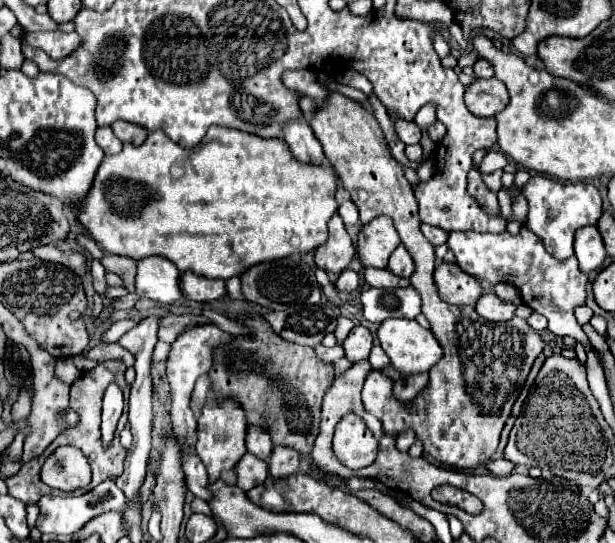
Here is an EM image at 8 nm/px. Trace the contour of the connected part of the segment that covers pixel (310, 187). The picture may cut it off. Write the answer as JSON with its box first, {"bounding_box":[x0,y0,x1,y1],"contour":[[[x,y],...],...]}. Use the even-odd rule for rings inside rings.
{"bounding_box":[77,127,337,279],"contour":[[[213,127],[207,131],[205,139],[197,149],[185,149],[177,143],[173,143],[163,131],[153,131],[147,135],[145,143],[139,147],[133,147],[131,143],[123,143],[121,153],[117,155],[105,155],[101,161],[95,181],[87,193],[87,197],[79,203],[77,209],[77,221],[85,227],[87,235],[107,253],[113,255],[123,255],[129,259],[143,259],[151,255],[163,255],[171,259],[177,269],[183,271],[193,271],[197,275],[209,277],[209,279],[229,279],[235,275],[241,275],[245,269],[263,263],[263,261],[277,261],[283,257],[289,257],[293,253],[307,253],[311,249],[317,249],[321,243],[327,239],[327,221],[333,217],[337,211],[337,201],[335,201],[335,191],[337,191],[337,173],[335,169],[325,163],[325,165],[313,165],[313,163],[297,163],[293,153],[289,151],[287,143],[283,139],[261,139],[257,135],[247,135],[245,131],[233,131],[227,127]]]}

